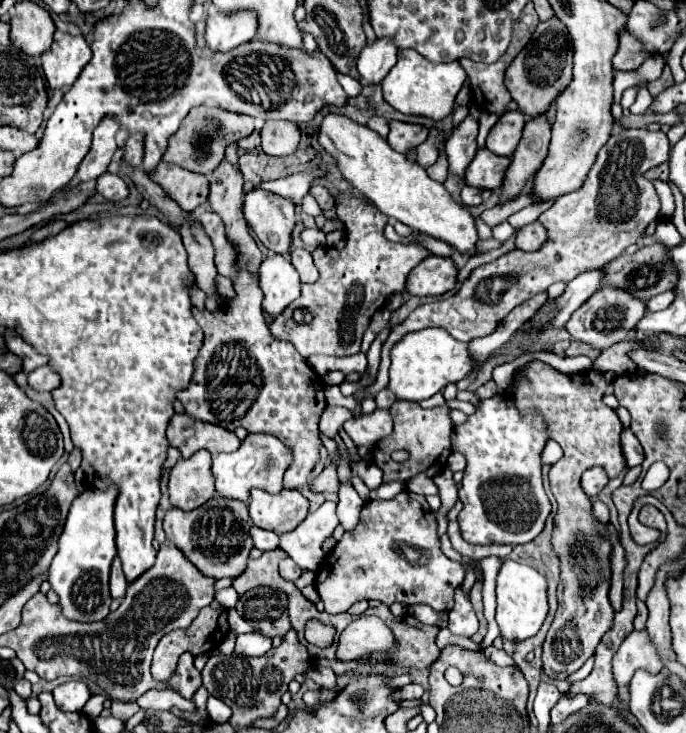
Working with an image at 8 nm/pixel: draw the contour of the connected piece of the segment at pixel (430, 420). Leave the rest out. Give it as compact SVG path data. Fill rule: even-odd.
M395 402L389 408L391 416L393 416L393 432L391 436L387 436L385 440L379 440L373 448L373 462L383 468L383 482L407 482L409 478L417 476L417 474L429 474L435 476L437 472L445 470L445 460L451 454L451 432L453 432L453 422L449 418L449 408L441 406L441 408L421 408L415 402ZM405 448L409 450L411 458L403 464L397 464L391 460L391 452ZM413 466L413 468L411 468Z

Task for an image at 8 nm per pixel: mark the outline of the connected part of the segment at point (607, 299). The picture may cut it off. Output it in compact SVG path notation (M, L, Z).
M601 288L595 292L565 324L565 330L579 342L585 342L593 346L595 350L605 350L611 348L613 344L627 340L631 336L631 330L637 326L637 322L645 314L645 302L639 298L633 298L625 290L619 288Z

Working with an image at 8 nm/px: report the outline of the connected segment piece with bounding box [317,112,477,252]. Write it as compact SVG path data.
M329 112L319 126L317 140L321 148L335 158L345 180L371 200L385 216L407 224L413 232L445 240L459 252L475 252L475 218L461 204L453 202L443 184L431 180L425 168L395 152L377 132L349 120L343 114Z

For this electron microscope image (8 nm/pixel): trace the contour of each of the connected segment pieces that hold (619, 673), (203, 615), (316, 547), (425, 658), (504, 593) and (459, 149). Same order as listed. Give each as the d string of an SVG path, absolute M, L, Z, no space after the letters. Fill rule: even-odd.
M645 630L631 632L623 640L617 654L613 656L611 664L613 664L613 676L615 676L617 688L627 686L637 670L647 670L651 674L657 674L663 668Z
M211 602L209 606L201 608L199 616L193 620L193 624L191 624L187 630L167 632L167 634L159 640L159 644L157 644L157 648L155 648L153 664L151 664L153 678L159 680L159 682L167 682L167 680L173 676L173 672L175 672L175 668L177 668L177 660L179 660L179 656L181 656L183 652L189 650L189 652L193 652L195 656L197 656L199 652L209 652L211 648L215 648L215 646L221 642L221 638L223 638L227 632L229 632L227 610L225 610L219 602Z
M323 502L315 512L311 512L293 532L279 536L279 544L303 570L317 570L323 552L321 542L335 530L339 524L335 516L335 502Z
M385 604L369 607L365 614L375 614L393 630L399 642L399 668L427 668L437 656L439 648L435 644L435 636L439 632L437 626L427 626L415 620L415 626L403 618L395 618Z
M505 558L497 578L497 614L495 614L503 638L511 642L521 642L535 636L547 616L547 610L549 606L547 606L545 578L537 570Z
M467 116L449 136L445 142L445 152L449 160L449 172L457 176L459 180L465 178L465 168L471 164L475 152L477 152L477 120Z

